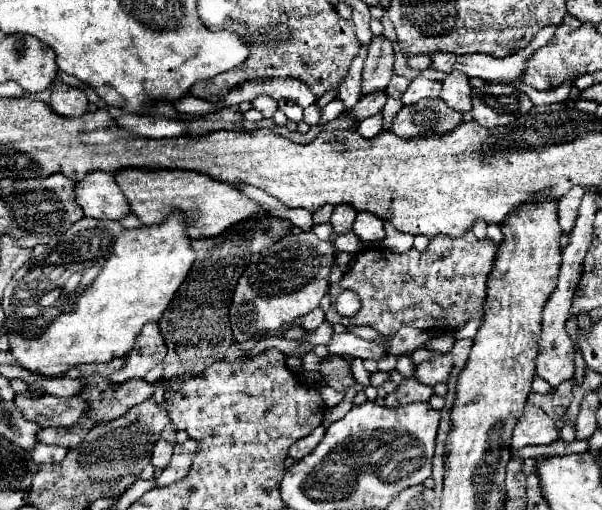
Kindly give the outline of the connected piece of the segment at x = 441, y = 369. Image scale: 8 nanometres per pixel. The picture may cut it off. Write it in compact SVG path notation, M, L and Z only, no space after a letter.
M451 352L437 354L415 366L415 378L423 384L435 386L439 382L447 382L451 368L453 368L453 354Z

